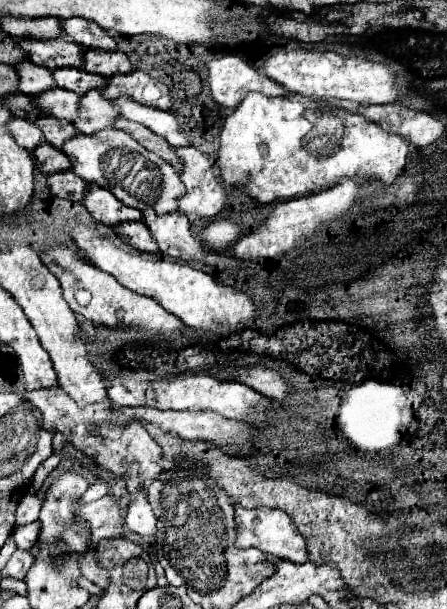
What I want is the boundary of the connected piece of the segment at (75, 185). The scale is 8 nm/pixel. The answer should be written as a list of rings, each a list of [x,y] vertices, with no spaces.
[[[66,170],[66,172],[56,172],[48,176],[48,188],[54,196],[64,198],[64,200],[74,200],[80,202],[86,194],[88,182],[78,178],[74,172]]]

